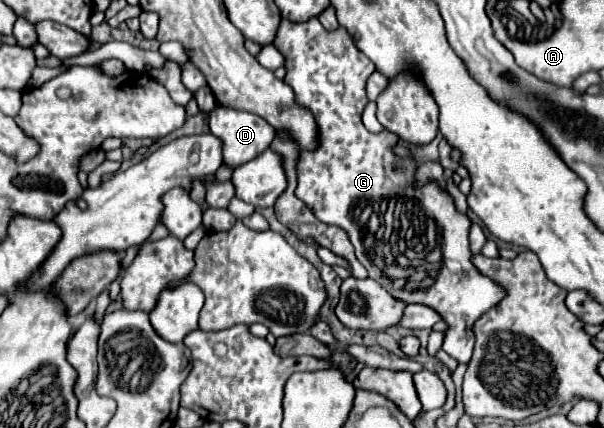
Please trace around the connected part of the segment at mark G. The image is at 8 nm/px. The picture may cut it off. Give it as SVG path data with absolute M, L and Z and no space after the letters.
M317 17L305 23L291 23L283 19L277 31L275 47L287 59L285 83L293 87L297 101L311 109L319 125L319 149L301 151L303 157L299 159L297 167L297 197L309 205L319 221L347 231L357 259L363 263L369 277L379 281L379 285L383 285L391 297L403 303L419 303L435 309L449 325L449 333L445 335L445 351L457 359L457 363L469 363L473 353L473 323L503 299L503 289L499 289L499 285L489 277L481 275L471 263L467 237L471 227L469 217L461 215L455 209L451 195L441 191L437 185L431 183L421 189L413 189L411 183L417 171L413 159L395 157L389 149L397 143L397 137L387 131L369 133L363 127L361 113L365 109L367 97L365 83L375 71L375 65L371 65L371 61L355 47L347 29L339 27L335 31L325 31Z

